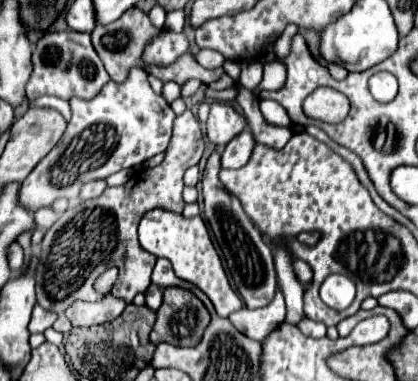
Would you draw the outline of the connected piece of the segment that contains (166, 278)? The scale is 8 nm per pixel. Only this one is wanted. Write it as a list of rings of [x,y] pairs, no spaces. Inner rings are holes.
[[[185,110],[183,114],[179,114],[179,116],[175,118],[175,126],[173,126],[173,136],[171,136],[171,142],[169,142],[169,152],[165,154],[165,158],[163,158],[163,162],[161,162],[159,166],[155,166],[155,168],[147,168],[147,170],[139,170],[139,172],[135,172],[135,174],[131,176],[131,180],[129,180],[127,184],[123,184],[123,186],[115,186],[115,188],[105,188],[105,192],[103,192],[103,194],[101,194],[99,198],[93,198],[93,200],[85,200],[83,204],[79,204],[79,206],[75,206],[75,208],[69,208],[67,212],[63,212],[63,214],[61,214],[61,218],[59,218],[59,220],[57,220],[57,222],[55,222],[55,224],[53,224],[53,226],[51,226],[51,228],[47,230],[47,234],[45,234],[45,238],[43,238],[43,242],[41,242],[41,254],[39,254],[39,266],[37,266],[37,272],[35,272],[35,280],[37,280],[37,302],[39,302],[39,304],[41,304],[41,306],[43,306],[45,310],[43,310],[43,308],[41,308],[39,304],[35,306],[35,310],[33,310],[33,316],[31,316],[31,322],[29,322],[29,332],[31,332],[31,334],[35,334],[35,332],[45,332],[45,330],[47,330],[49,326],[53,326],[53,322],[57,320],[57,314],[61,314],[61,312],[63,312],[63,310],[65,310],[67,306],[69,306],[69,308],[67,308],[67,318],[69,318],[69,320],[71,320],[71,324],[73,324],[73,326],[77,326],[77,328],[79,328],[79,326],[95,326],[95,324],[105,324],[105,322],[113,322],[113,320],[115,320],[115,318],[117,318],[117,316],[119,316],[119,314],[121,314],[121,312],[125,310],[125,306],[127,306],[127,302],[133,302],[133,298],[135,298],[135,296],[137,296],[139,292],[145,292],[145,290],[149,288],[149,284],[151,284],[151,282],[153,282],[153,284],[157,284],[159,288],[169,288],[169,286],[179,286],[179,288],[185,288],[185,290],[191,290],[191,292],[193,292],[193,294],[195,294],[197,298],[201,298],[201,300],[205,300],[205,298],[203,298],[205,294],[203,294],[203,292],[201,292],[201,290],[199,290],[197,286],[193,286],[193,284],[189,284],[189,282],[185,282],[185,280],[181,280],[181,278],[177,278],[177,276],[175,276],[175,272],[173,272],[173,268],[171,268],[171,264],[169,264],[169,260],[165,260],[165,258],[157,258],[157,264],[155,264],[155,256],[153,256],[153,254],[149,254],[149,252],[145,252],[145,250],[141,248],[141,244],[139,244],[139,240],[137,240],[137,226],[139,226],[139,222],[141,222],[141,218],[143,218],[143,214],[147,214],[147,212],[149,212],[149,210],[153,210],[155,206],[181,206],[181,212],[183,212],[183,206],[185,206],[185,204],[183,204],[183,198],[181,198],[181,192],[183,192],[183,174],[185,174],[185,170],[187,170],[187,168],[191,168],[191,166],[195,166],[195,164],[197,164],[197,162],[201,160],[201,154],[203,154],[203,134],[201,134],[201,128],[199,128],[199,120],[195,118],[195,114],[193,114],[191,110]],[[113,266],[117,266],[117,268],[119,268],[119,278],[117,278],[117,282],[115,282],[115,286],[113,286],[113,294],[115,294],[115,296],[113,296],[113,294],[107,294],[107,296],[103,298],[103,296],[101,296],[101,294],[99,294],[99,292],[97,292],[97,290],[93,288],[93,284],[95,284],[95,280],[97,280],[97,278],[99,278],[99,276],[101,276],[101,274],[103,274],[103,272],[105,272],[107,268],[113,268]]]

